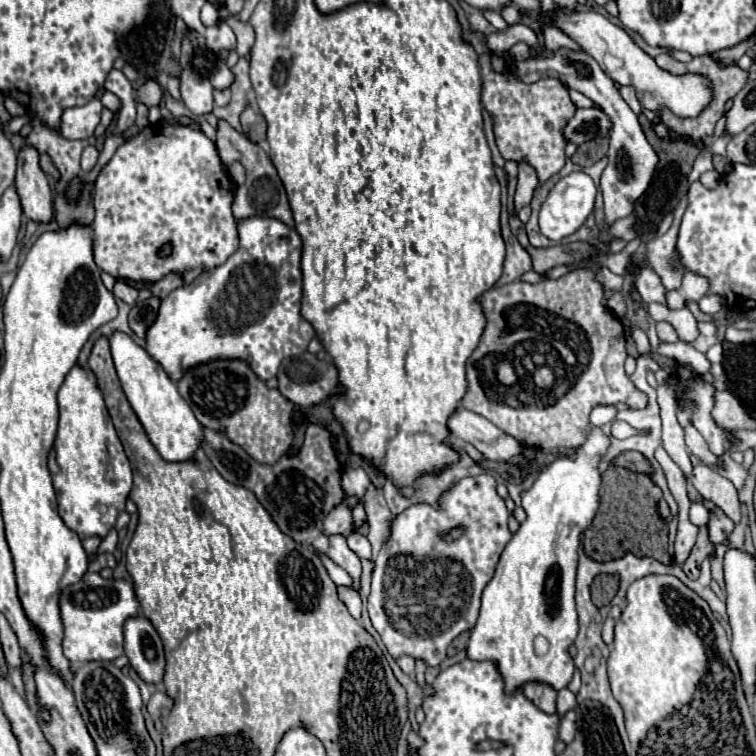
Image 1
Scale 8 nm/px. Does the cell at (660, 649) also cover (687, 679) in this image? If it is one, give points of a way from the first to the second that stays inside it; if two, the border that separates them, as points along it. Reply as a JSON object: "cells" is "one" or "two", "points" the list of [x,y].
{"cells":"one","points":[[668,669]]}

